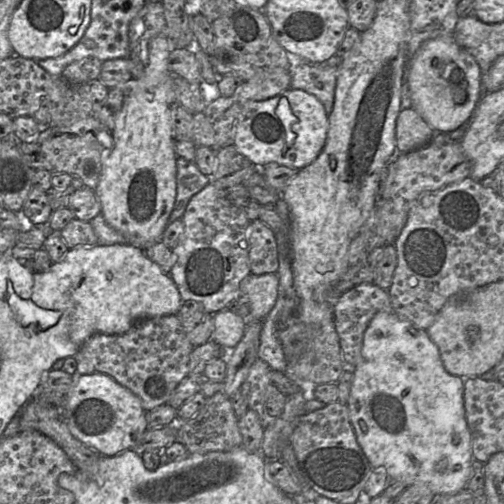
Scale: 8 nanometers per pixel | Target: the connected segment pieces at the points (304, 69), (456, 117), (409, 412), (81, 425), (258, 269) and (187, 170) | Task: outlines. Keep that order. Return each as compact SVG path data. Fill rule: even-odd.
M334 56L326 62L320 64L308 64L308 61L292 57L292 65L290 67L290 88L301 89L306 91L307 93L314 95L318 100L322 102L328 116L331 113L334 105L339 67L339 65L336 65L332 61L334 61Z
M440 37L425 41L415 54L409 71L408 82L412 108L414 108L429 126L438 133L449 133L466 124L483 95L482 71L474 57L459 46L454 37Z
M380 311L371 319L364 332L361 360L353 369L353 381L350 389L347 407L349 408L350 420L356 439L374 470L385 470L392 480L398 480L407 486L415 483L425 483L436 496L458 493L467 487L472 475L472 462L474 460L471 446L471 433L465 418L464 409L464 379L448 373L442 363L438 347L430 339L427 332L416 328L411 322L400 318L393 311ZM363 420L367 424L367 430L362 431L359 422Z
M103 373L74 374L74 381L65 400L65 420L71 434L101 456L113 457L132 450L147 431L147 411L131 390Z
M254 220L249 227L250 270L254 275L277 273L279 267L277 239L273 230Z
M177 158L177 196L169 222L182 219L191 199L209 184L209 177L202 174L195 162Z

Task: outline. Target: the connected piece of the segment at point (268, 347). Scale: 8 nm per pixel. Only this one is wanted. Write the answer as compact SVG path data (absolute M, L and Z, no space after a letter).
M279 294L274 307L263 321L258 349L258 357L265 361L271 369L280 372L285 372L287 368L287 360L277 337L277 326L280 322L283 306L284 300Z

